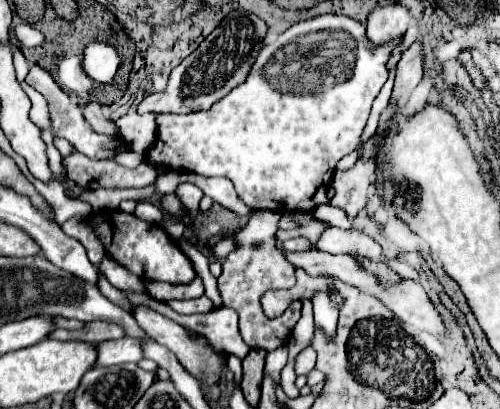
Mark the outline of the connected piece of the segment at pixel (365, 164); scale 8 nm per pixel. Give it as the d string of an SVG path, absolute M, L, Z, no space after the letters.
M374 139L364 145L364 157L356 161L356 165L348 171L338 171L332 177L332 187L336 195L330 199L334 207L342 207L348 217L356 217L366 205L366 193L370 187L370 179L374 175Z

